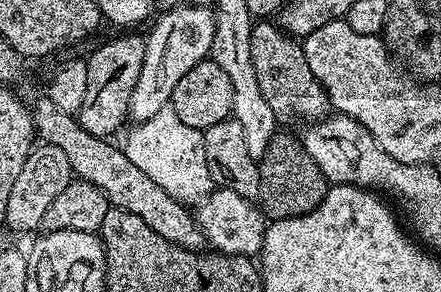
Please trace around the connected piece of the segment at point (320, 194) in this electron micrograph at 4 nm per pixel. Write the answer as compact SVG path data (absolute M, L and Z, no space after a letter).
M277 132L271 138L269 148L263 157L258 159L261 188L258 205L268 219L296 218L305 216L325 200L329 183L321 168L317 168L317 160L305 152L302 141L291 134Z

